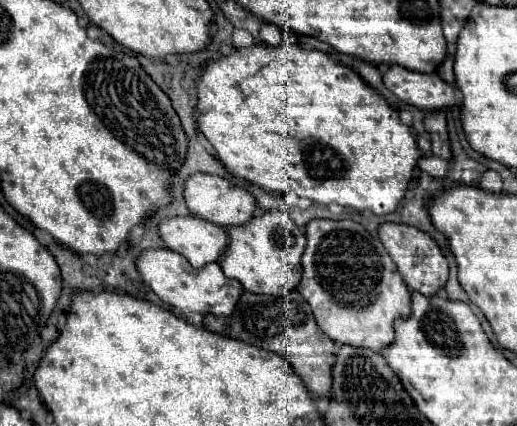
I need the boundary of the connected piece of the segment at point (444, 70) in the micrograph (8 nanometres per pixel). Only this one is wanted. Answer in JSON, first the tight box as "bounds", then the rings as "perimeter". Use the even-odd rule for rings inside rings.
{"bounds":[436,56,454,84],"perimeter":[[[450,56],[438,66],[436,74],[438,74],[442,80],[448,80],[450,84],[454,84],[454,72],[452,72],[452,58],[450,58]]]}

